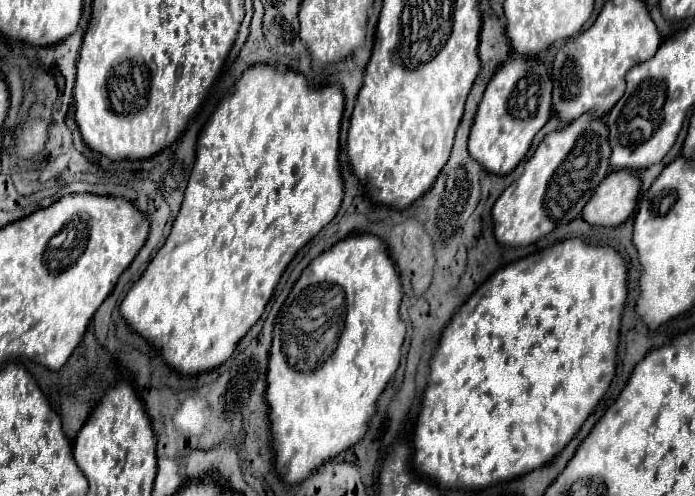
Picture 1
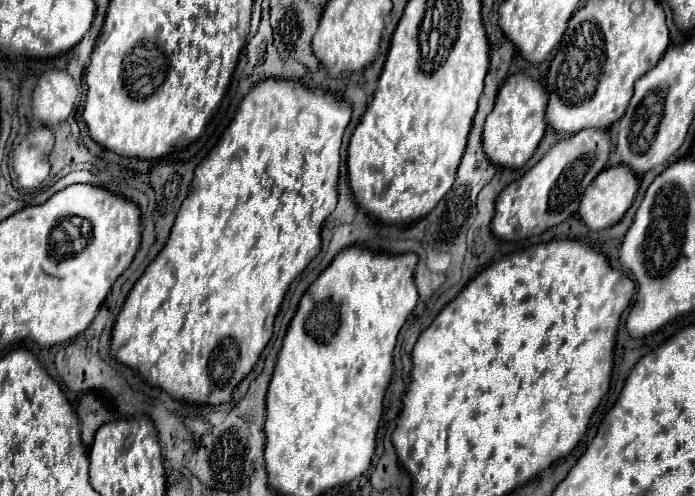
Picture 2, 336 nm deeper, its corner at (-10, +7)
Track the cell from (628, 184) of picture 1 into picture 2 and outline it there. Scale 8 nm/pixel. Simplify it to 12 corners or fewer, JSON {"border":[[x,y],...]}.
{"border":[[627,165],[603,169],[583,193],[581,221],[621,221],[639,189]]}

